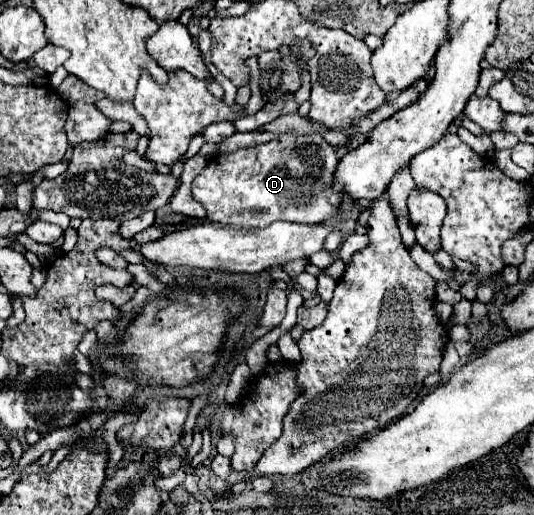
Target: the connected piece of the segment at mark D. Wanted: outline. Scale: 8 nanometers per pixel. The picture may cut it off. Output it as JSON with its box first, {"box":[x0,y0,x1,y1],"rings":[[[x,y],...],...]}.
{"box":[193,133,339,227],"rings":[[[319,133],[317,135],[279,135],[269,143],[213,157],[209,165],[193,179],[193,197],[205,205],[207,217],[211,221],[219,221],[225,225],[267,227],[273,221],[293,221],[293,223],[315,225],[337,213],[337,209],[333,209],[333,205],[323,195],[323,187],[331,183],[337,161],[339,161],[337,149],[329,145]]]}

